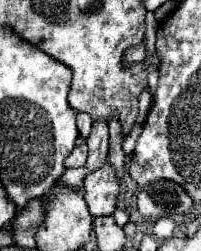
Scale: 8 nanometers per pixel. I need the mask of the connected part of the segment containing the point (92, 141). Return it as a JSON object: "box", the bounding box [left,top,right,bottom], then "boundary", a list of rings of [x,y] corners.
{"box":[85,120,109,172],"boundary":[[[101,120],[93,122],[91,134],[87,138],[87,146],[89,146],[89,158],[87,158],[87,164],[85,164],[85,172],[91,172],[91,170],[97,170],[103,164],[103,160],[107,160],[107,154],[109,154],[109,126],[103,124]]]}

